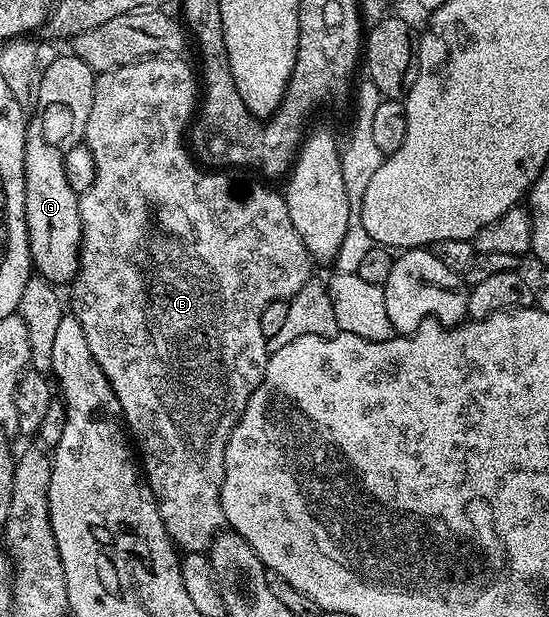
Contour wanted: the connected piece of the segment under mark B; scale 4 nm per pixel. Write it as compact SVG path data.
M181 57L139 59L135 63L116 67L113 71L106 71L94 78L91 113L87 117L83 143L94 155L95 177L91 187L79 195L81 254L77 277L71 284L71 314L79 321L79 325L83 325L83 337L87 337L87 345L91 345L95 361L99 361L99 369L103 369L111 389L115 389L123 422L128 434L135 440L145 480L149 482L149 487L157 499L157 508L163 517L163 525L173 540L173 546L185 553L208 552L213 538L226 526L221 504L221 486L225 472L227 441L239 417L247 409L247 401L251 393L255 393L270 357L269 351L266 350L266 337L260 328L260 314L273 301L292 299L311 279L314 274L313 267L315 268L314 260L309 258L309 250L303 245L299 233L295 233L295 225L291 225L291 213L287 213L285 197L280 190L272 191L261 183L253 183L250 187L236 187L225 176L228 174L210 173L202 169L195 162L194 156L186 148L186 152L181 148L181 138L184 135L186 138L187 128L194 118L198 103L199 83L195 78L194 68L192 71Z

